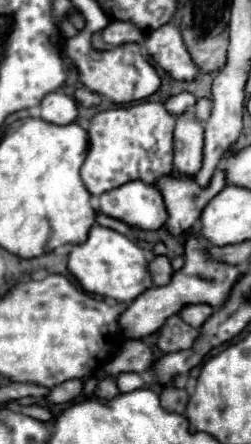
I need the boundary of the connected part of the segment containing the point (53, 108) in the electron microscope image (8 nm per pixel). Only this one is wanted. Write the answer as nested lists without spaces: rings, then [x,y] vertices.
[[[51,92],[41,102],[41,118],[59,126],[69,124],[77,118],[77,102],[63,92]]]

